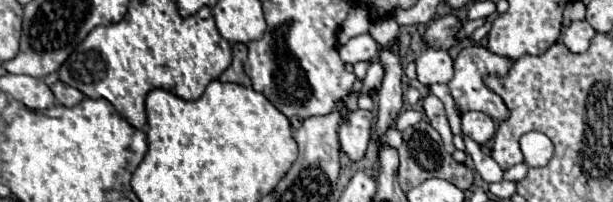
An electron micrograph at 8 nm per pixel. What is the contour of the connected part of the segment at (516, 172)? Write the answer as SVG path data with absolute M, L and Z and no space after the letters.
M521 163L521 165L515 165L515 167L511 167L511 169L507 169L505 171L505 179L507 181L521 181L521 179L525 179L525 175L527 175L527 165L525 163Z

